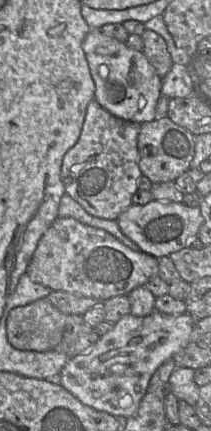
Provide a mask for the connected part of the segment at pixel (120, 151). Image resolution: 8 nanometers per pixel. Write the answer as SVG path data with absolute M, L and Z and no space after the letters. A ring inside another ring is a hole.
M95 99L88 104L80 137L63 157L61 176L66 193L90 215L102 219L117 220L119 215L133 204L132 196L139 189L138 179L143 175L138 165L137 137L139 131L140 124L115 117ZM80 163L84 163L84 165L78 175L76 175L76 173L72 172L72 167Z

